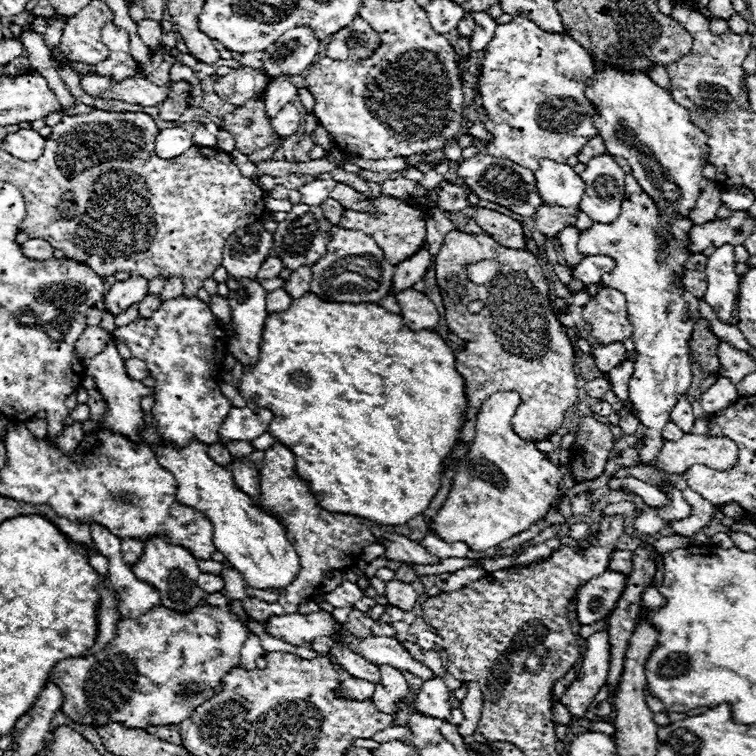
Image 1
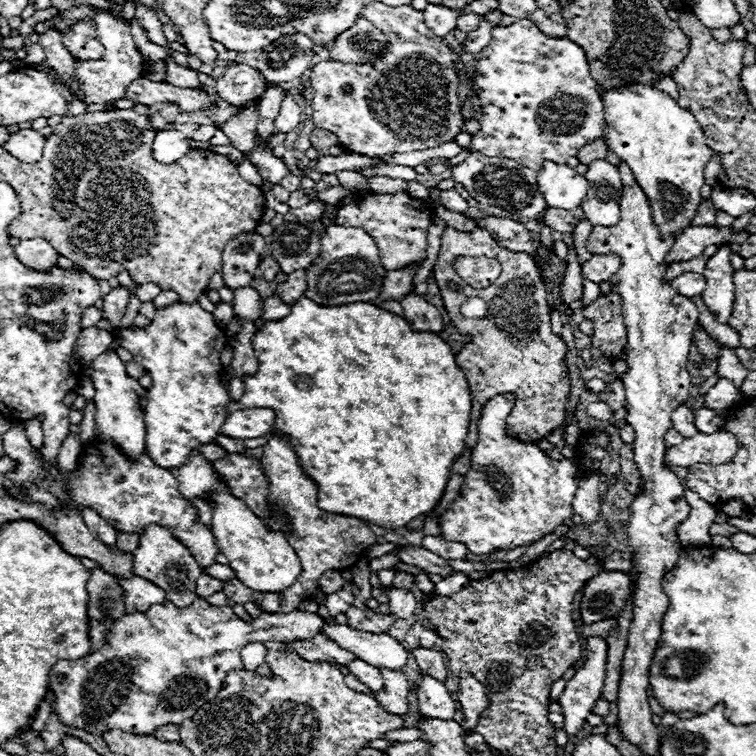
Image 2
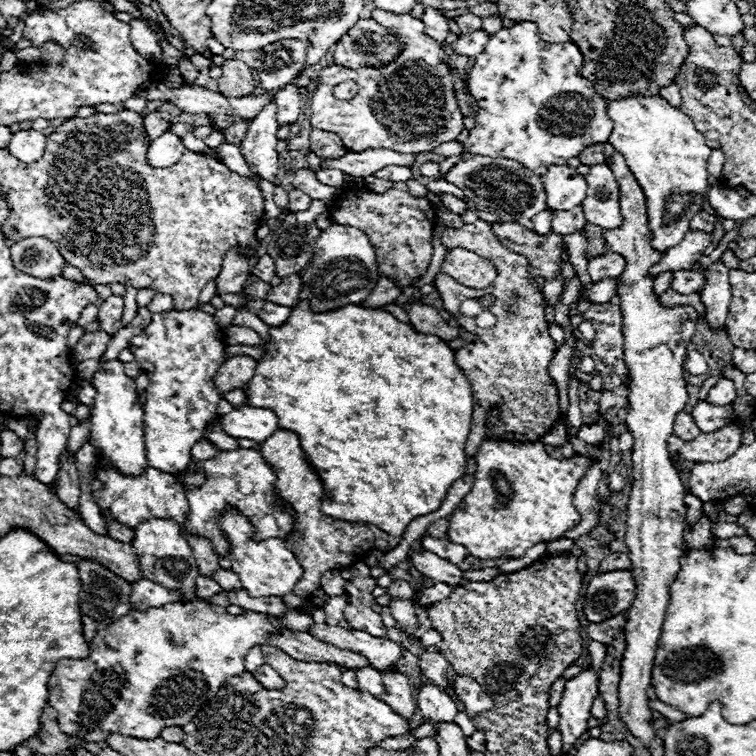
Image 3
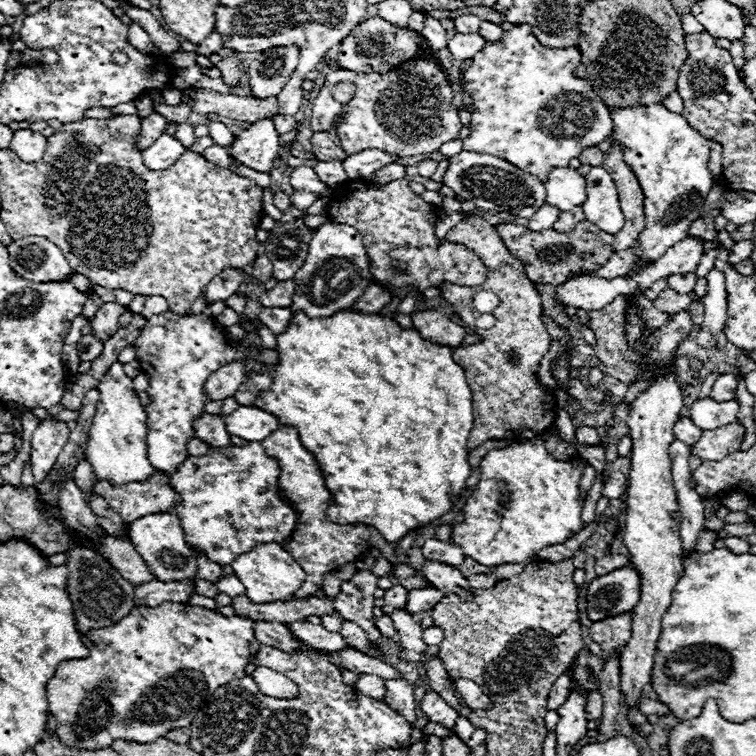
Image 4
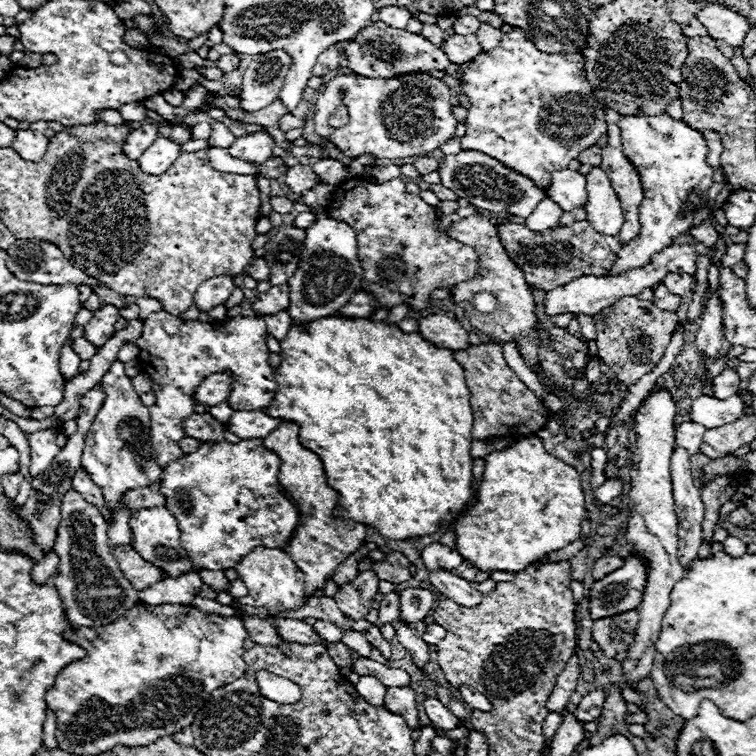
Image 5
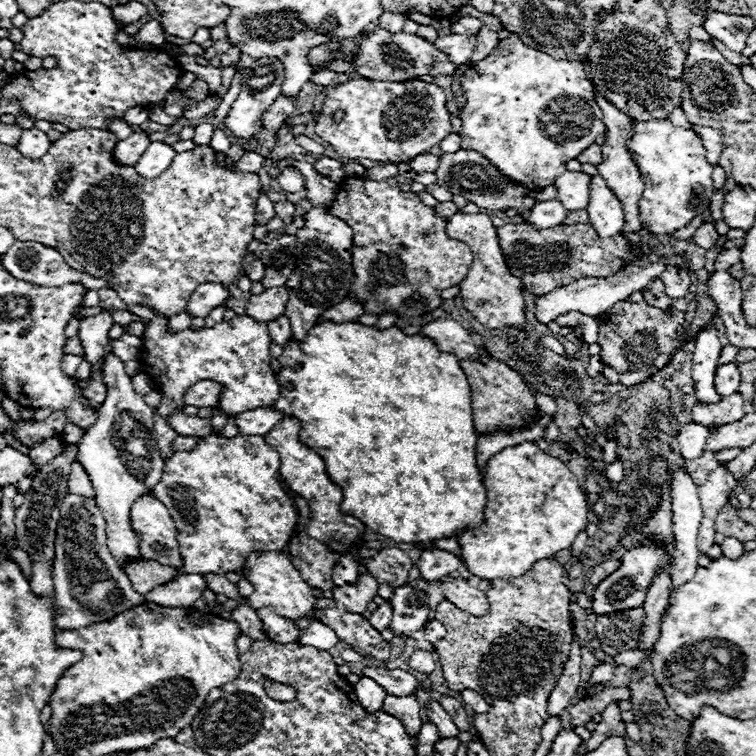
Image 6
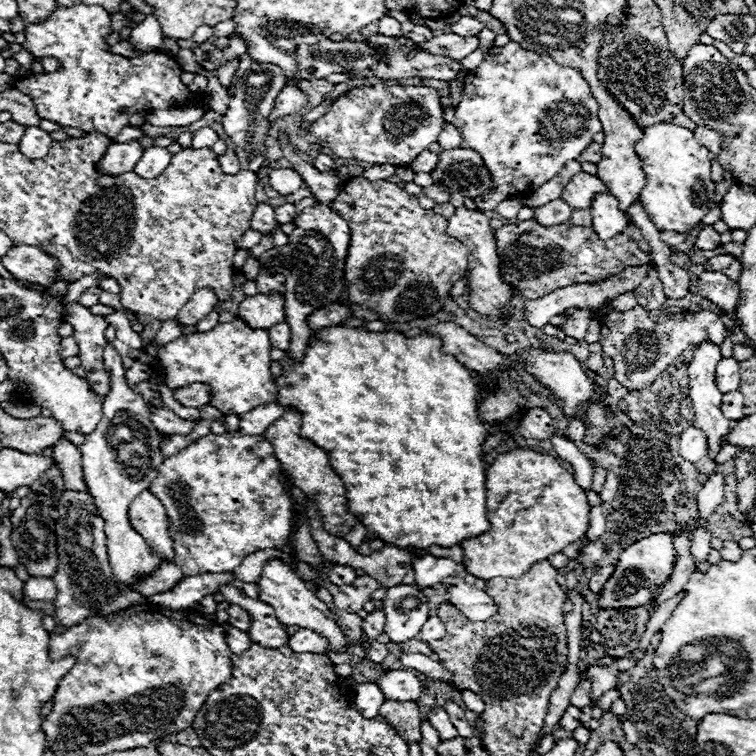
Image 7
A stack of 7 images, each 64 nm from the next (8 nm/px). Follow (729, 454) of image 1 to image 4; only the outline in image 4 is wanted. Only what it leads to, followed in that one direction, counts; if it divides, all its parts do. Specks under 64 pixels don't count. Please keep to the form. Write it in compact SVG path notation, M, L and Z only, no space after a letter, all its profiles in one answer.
M738 422L720 426L716 430L706 430L702 432L702 438L690 448L690 454L702 460L722 460L724 456L740 450L744 436L746 428Z

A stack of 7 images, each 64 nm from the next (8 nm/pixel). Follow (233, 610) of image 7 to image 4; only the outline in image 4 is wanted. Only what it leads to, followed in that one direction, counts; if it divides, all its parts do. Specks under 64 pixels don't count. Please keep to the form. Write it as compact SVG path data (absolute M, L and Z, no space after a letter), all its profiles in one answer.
M256 620L254 622L254 636L260 644L266 644L266 646L274 646L274 648L280 648L284 652L290 652L290 650L296 650L296 648L304 648L304 650L310 650L308 646L300 644L298 640L294 640L294 636L288 632L288 628L280 622L264 622L264 620Z

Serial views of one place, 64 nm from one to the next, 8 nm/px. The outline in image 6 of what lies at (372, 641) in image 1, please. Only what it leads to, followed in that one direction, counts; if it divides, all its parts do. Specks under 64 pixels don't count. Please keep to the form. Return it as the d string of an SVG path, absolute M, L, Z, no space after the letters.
M256 608L262 620L262 630L270 642L276 644L290 644L298 640L298 628L294 628L292 620L278 616L272 608Z

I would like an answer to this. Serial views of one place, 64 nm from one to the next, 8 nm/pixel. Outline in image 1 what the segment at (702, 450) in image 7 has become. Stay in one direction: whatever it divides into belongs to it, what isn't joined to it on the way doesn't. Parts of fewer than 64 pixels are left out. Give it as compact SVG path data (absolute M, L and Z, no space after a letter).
M686 396L678 398L678 404L674 406L674 410L670 412L670 420L674 424L678 424L678 428L682 428L684 434L692 434L692 426L694 426L694 414L692 414L692 406L688 402Z

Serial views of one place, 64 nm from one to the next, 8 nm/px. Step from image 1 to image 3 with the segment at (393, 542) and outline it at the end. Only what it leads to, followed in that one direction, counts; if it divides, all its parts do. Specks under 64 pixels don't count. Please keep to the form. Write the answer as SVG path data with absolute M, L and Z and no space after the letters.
M420 552L420 554L414 554L410 558L410 564L414 568L418 568L426 578L434 580L434 582L444 582L444 584L450 584L450 586L462 586L464 578L462 578L462 570L454 564L448 564L446 560L438 558L438 556L432 556L430 552Z

